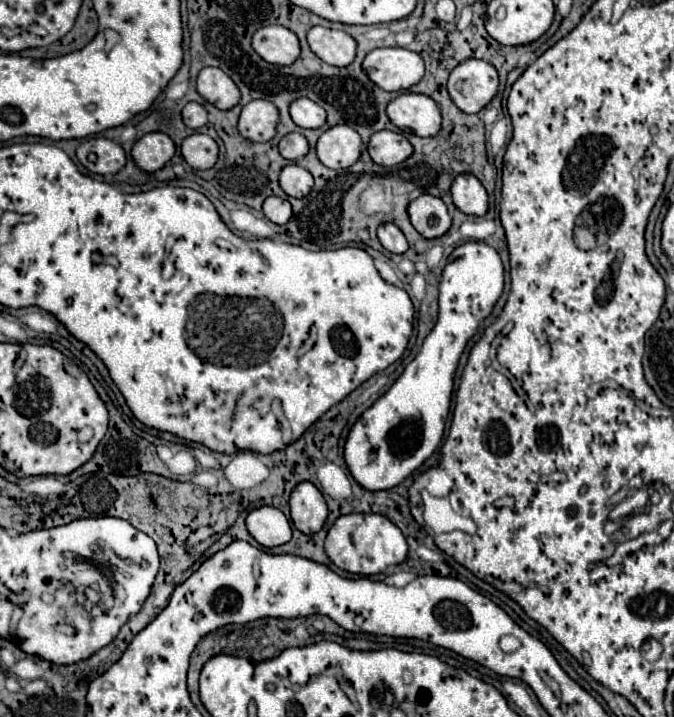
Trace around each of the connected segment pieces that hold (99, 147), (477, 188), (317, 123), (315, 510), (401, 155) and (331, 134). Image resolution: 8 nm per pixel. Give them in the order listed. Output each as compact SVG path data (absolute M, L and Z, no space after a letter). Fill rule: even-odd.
M99 137L85 139L81 143L81 147L77 149L77 159L83 163L83 167L87 167L89 171L99 173L99 175L115 175L127 163L125 151L119 143L113 143L109 139L99 139ZM89 153L97 155L95 163L91 163L87 159Z
M463 173L453 181L451 197L457 209L467 215L485 215L489 209L489 197L481 181L473 173Z
M301 97L297 101L291 103L291 117L299 127L305 129L315 129L315 127L323 127L327 113L321 105L317 105L315 101Z
M301 481L291 491L289 507L295 527L307 535L317 533L327 519L327 503L323 493L311 481Z
M377 131L369 141L369 155L375 163L393 167L413 155L413 145L397 131Z
M335 125L327 129L317 141L319 161L329 169L351 167L361 155L361 135L349 125Z

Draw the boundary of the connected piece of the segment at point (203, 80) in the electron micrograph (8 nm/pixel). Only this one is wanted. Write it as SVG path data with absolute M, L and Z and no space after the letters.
M203 67L197 77L197 91L219 109L233 109L241 101L241 93L233 79L217 67Z

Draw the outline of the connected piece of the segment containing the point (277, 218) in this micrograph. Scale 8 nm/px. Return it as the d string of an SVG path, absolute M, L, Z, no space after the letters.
M267 197L265 203L263 203L263 215L271 223L285 225L291 219L291 215L293 215L291 203L287 199L281 199L281 197Z

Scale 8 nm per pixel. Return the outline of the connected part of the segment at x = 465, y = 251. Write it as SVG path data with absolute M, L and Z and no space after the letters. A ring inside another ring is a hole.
M479 241L461 243L449 255L439 283L439 319L425 337L417 357L401 377L367 409L349 431L345 461L355 481L369 489L391 489L409 477L441 443L445 417L451 409L453 377L465 345L475 335L503 293L503 263L499 253Z

